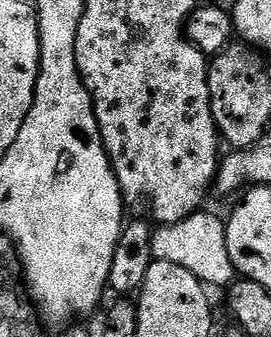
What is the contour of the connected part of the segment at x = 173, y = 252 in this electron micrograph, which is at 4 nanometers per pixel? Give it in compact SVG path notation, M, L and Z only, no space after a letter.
M198 211L177 224L164 225L152 232L153 256L156 260L187 267L204 284L226 288L236 280L237 272L226 243L226 222L213 213Z

